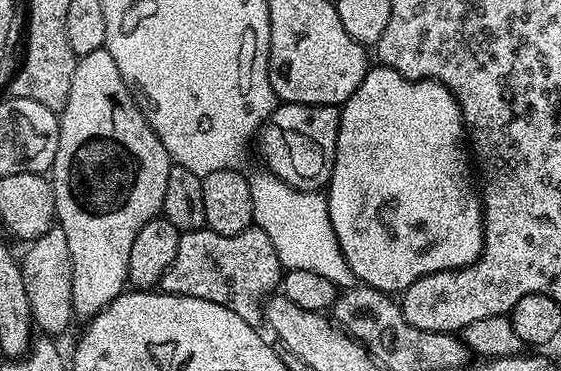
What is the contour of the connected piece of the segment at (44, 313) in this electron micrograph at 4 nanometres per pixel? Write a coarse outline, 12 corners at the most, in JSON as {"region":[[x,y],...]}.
{"region":[[53,227],[19,263],[33,326],[53,339],[76,317],[66,231]]}

